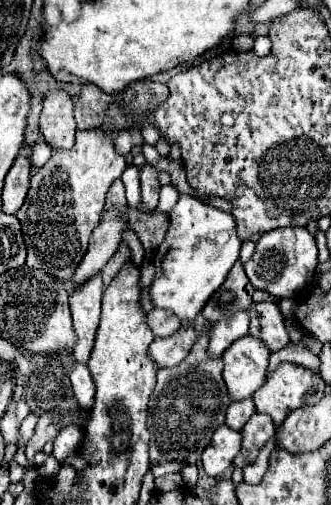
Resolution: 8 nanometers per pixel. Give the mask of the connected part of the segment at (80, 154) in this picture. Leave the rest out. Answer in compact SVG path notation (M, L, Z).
M103 127L77 131L71 149L53 151L45 167L31 175L27 199L17 211L27 245L27 267L43 269L61 281L71 279L85 257L89 235L101 219L105 193L125 169L125 155L115 151L113 139Z

